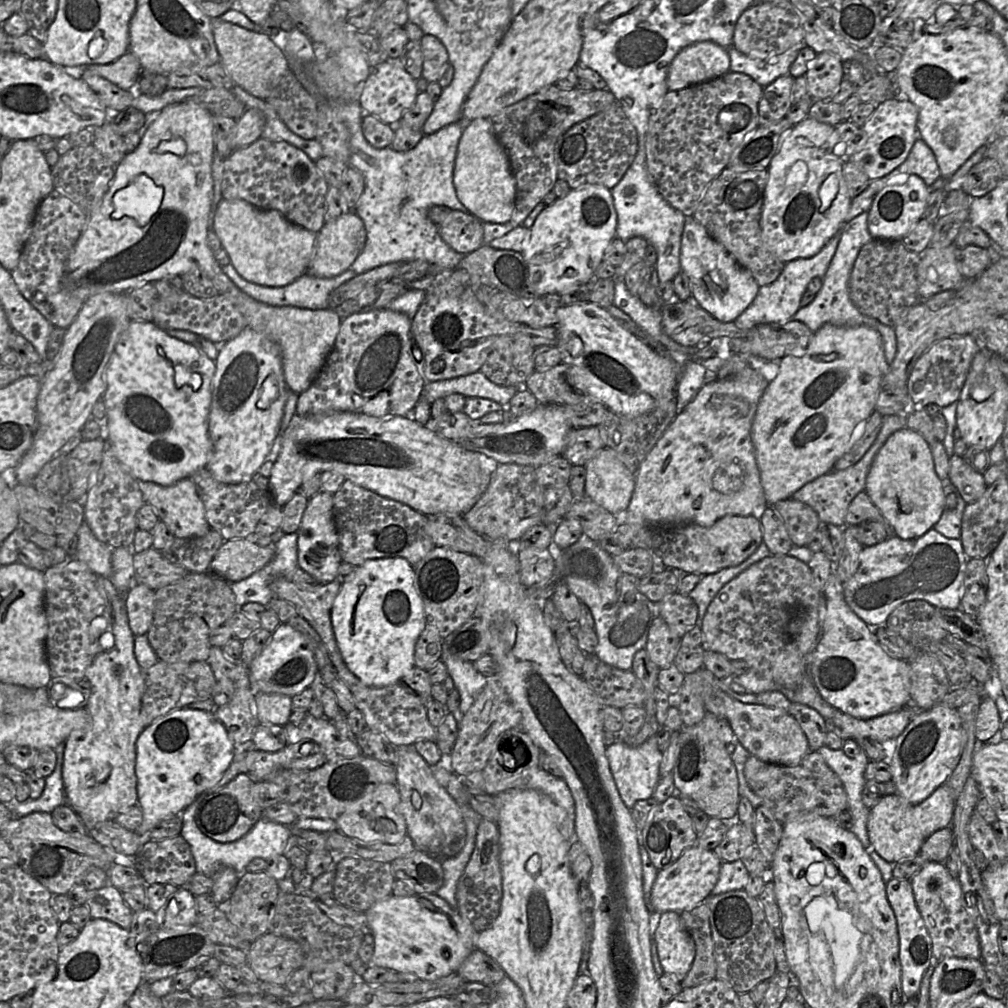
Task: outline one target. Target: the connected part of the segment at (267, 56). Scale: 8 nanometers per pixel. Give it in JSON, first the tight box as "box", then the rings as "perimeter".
{"box":[211,18,291,99],"perimeter":[[[211,18],[211,28],[220,62],[235,83],[254,97],[267,99],[291,72],[287,55],[264,32],[246,30],[219,18]]]}

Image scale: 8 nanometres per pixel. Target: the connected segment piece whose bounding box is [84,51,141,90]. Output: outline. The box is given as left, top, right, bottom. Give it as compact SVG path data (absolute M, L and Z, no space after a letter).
M127 51L112 63L89 65L84 69L109 80L121 89L134 90L141 72L141 65L137 57Z

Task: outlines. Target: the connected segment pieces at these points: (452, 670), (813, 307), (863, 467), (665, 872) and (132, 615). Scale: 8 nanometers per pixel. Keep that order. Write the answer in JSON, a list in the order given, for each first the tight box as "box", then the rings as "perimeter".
[{"box":[441,654,488,728],"perimeter":[[[444,654],[441,655],[441,660],[445,663],[448,674],[453,679],[454,687],[460,695],[459,711],[453,713],[457,720],[458,728],[459,721],[485,687],[488,677],[478,672],[472,662],[463,661],[455,657],[444,657]]]},{"box":[793,212,897,365],"perimeter":[[[863,212],[845,223],[836,252],[831,260],[828,270],[823,277],[821,290],[816,294],[814,300],[805,307],[800,307],[794,314],[793,319],[803,322],[812,332],[816,332],[822,325],[831,323],[837,326],[865,325],[878,331],[883,339],[884,354],[890,365],[897,352],[897,338],[895,329],[887,326],[877,319],[861,313],[853,304],[849,295],[850,275],[861,248],[870,243],[874,238],[868,230],[868,213]]]},{"box":[791,413,907,527],"perimeter":[[[904,413],[884,416],[883,423],[876,440],[855,465],[845,470],[831,470],[827,474],[806,483],[797,490],[791,498],[805,503],[813,508],[817,513],[821,524],[833,524],[838,527],[845,527],[849,505],[857,494],[865,490],[866,478],[876,454],[889,436],[895,431],[906,427],[906,423],[907,415]]]},{"box":[651,845,721,914],"perimeter":[[[697,845],[688,848],[673,864],[658,872],[651,892],[655,911],[661,914],[668,911],[682,913],[705,903],[718,881],[721,864],[714,851]]]},{"box":[124,583,155,636],"perimeter":[[[133,583],[124,594],[129,627],[134,636],[149,630],[155,610],[155,591],[145,584]]]}]

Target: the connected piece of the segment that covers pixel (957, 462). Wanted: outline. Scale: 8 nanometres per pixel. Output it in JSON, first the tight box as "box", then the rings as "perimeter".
{"box":[949,455,987,504],"perimeter":[[[952,455],[949,460],[949,479],[967,504],[978,500],[987,486],[983,475],[974,471],[963,456]]]}

